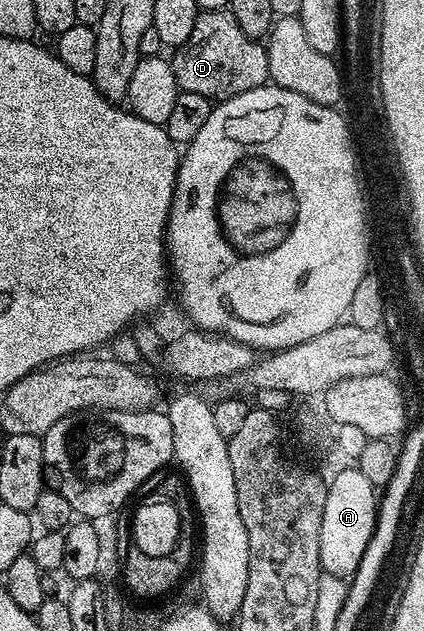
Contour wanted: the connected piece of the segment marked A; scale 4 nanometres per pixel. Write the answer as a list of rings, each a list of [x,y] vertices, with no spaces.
[[[346,466],[350,467],[336,472],[326,488],[328,501],[324,501],[324,517],[320,521],[320,565],[325,574],[349,580],[360,565],[360,557],[364,557],[364,549],[368,549],[368,541],[372,541],[380,495],[372,481],[364,477],[361,466]]]

